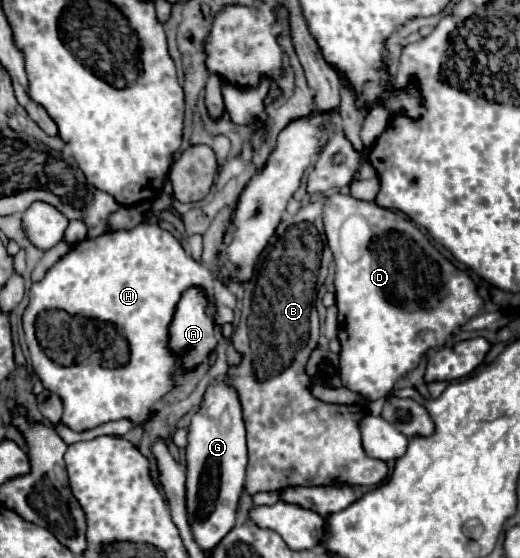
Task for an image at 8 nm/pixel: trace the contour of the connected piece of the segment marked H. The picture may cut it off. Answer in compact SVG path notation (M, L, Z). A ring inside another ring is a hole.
M139 224L131 230L115 230L101 234L97 238L85 238L71 246L71 250L45 274L41 282L35 282L29 290L29 304L23 314L25 342L31 354L33 372L39 376L43 386L57 394L65 406L61 422L75 432L85 432L111 420L127 418L135 426L143 426L153 416L153 404L175 388L173 372L179 366L179 354L169 348L169 324L175 316L175 308L181 294L189 288L203 288L211 306L215 306L213 296L213 274L185 254L179 240L163 230L159 224ZM57 276L63 276L63 310L75 318L89 318L97 324L111 324L121 330L129 344L129 362L117 368L103 368L102 355L98 350L83 350L73 366L55 364L39 346L35 338L35 318L43 310L57 310Z

